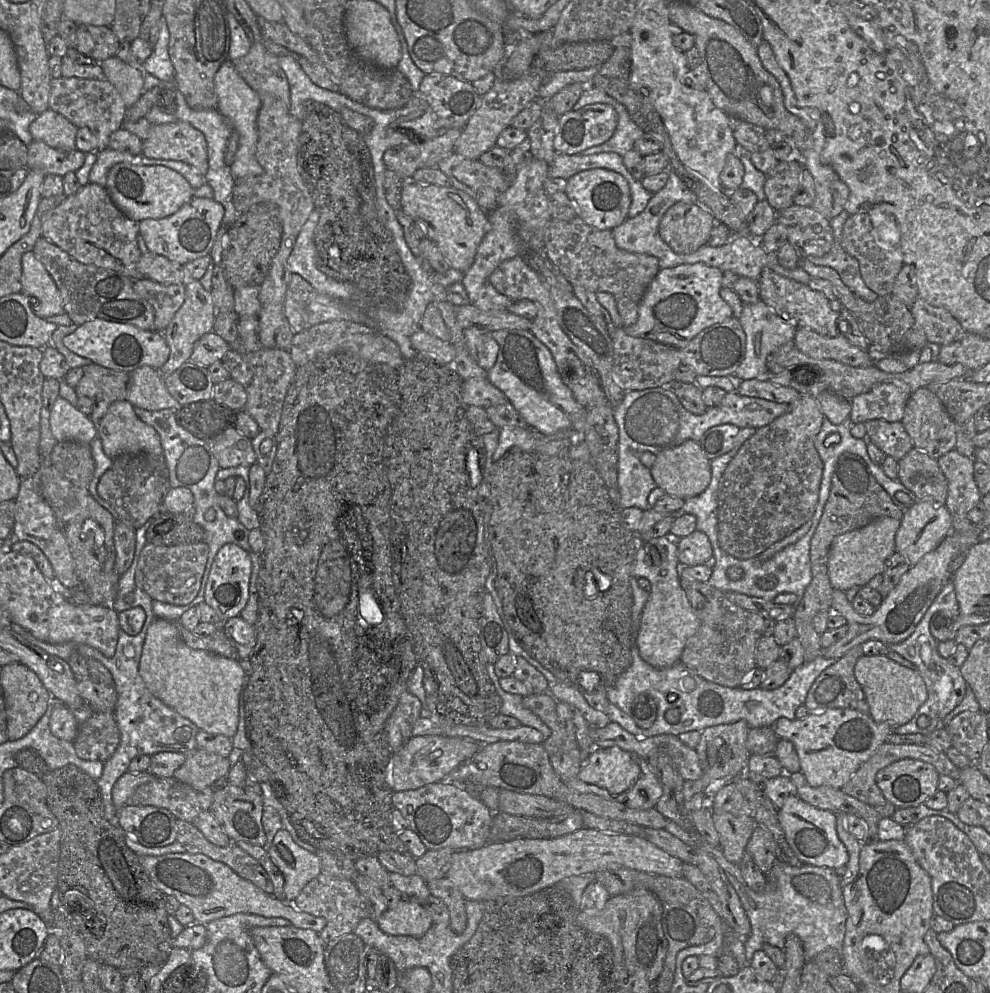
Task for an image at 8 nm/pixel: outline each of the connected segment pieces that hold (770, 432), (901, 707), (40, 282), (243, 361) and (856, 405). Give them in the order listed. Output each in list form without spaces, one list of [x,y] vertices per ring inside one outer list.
[[[800,394],[798,399],[789,405],[787,411],[783,415],[776,418],[770,424],[758,428],[755,434],[741,446],[735,457],[729,462],[721,477],[718,490],[718,542],[726,553],[742,560],[755,558],[776,542],[790,535],[803,524],[812,522],[811,520],[819,499],[820,484],[823,474],[823,461],[815,448],[814,441],[821,429],[823,420],[824,415],[815,396]]]
[[[862,655],[855,665],[854,675],[864,692],[870,716],[877,723],[887,723],[892,727],[908,723],[928,697],[924,680],[917,670],[884,655]]]
[[[33,252],[22,256],[22,291],[35,315],[46,319],[65,314],[55,281]]]
[[[261,348],[257,351],[237,352],[230,349],[221,362],[230,373],[230,378],[246,391],[247,402],[244,411],[257,422],[261,430],[276,437],[283,403],[297,368],[289,351]]]
[[[881,383],[852,400],[849,418],[855,423],[881,419],[901,421],[911,392],[892,383]]]

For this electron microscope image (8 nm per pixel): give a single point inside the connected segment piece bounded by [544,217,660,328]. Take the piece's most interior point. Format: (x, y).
(588, 257)

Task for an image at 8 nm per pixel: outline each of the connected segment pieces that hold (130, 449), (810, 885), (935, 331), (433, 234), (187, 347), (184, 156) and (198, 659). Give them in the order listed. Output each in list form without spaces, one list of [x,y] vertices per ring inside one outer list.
[[[127,400],[110,405],[99,422],[98,438],[103,451],[112,459],[136,454],[163,456],[159,434],[137,417]]]
[[[700,841],[700,847],[694,850],[706,850],[713,857],[717,857],[720,860],[721,865],[718,866],[721,873],[733,887],[741,901],[751,925],[749,936],[743,940],[748,965],[751,962],[753,954],[756,951],[762,950],[766,944],[784,951],[785,939],[789,935],[795,935],[799,938],[803,948],[805,962],[813,961],[818,954],[827,949],[834,949],[841,954],[847,910],[843,900],[841,879],[835,874],[835,869],[817,867],[809,864],[794,867],[782,862],[775,862],[770,872],[766,874],[765,888],[760,892],[755,892],[746,885],[741,875],[739,865],[728,861],[721,848],[713,847],[706,841]]]
[[[920,297],[910,311],[928,342],[948,345],[961,340],[967,333],[949,311],[933,306]]]
[[[406,180],[401,190],[400,210],[419,223],[451,268],[465,273],[473,264],[477,249],[488,230],[487,214],[466,193],[451,186],[418,184]]]
[[[187,281],[184,303],[163,332],[170,350],[167,362],[158,370],[163,377],[190,361],[196,342],[205,334],[213,331],[214,320],[215,307],[211,292],[205,290],[199,281]]]
[[[188,122],[152,125],[147,139],[143,141],[142,154],[147,158],[175,160],[197,168],[204,176],[208,171],[207,141],[204,134]]]
[[[155,618],[150,624],[138,672],[153,696],[193,722],[201,731],[232,738],[239,723],[244,670],[238,660],[188,647],[175,622]]]

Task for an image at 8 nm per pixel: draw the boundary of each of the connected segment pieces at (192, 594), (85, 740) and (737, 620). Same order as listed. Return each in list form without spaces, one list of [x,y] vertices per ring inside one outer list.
[[[204,542],[175,546],[146,543],[137,562],[135,584],[152,600],[179,606],[188,605],[199,593],[208,554],[209,547]]]
[[[94,711],[80,723],[73,742],[83,760],[106,762],[120,743],[120,731],[114,712]]]
[[[680,576],[680,584],[700,620],[700,627],[687,641],[680,661],[704,680],[724,687],[740,687],[743,678],[756,668],[755,649],[763,635],[765,618],[732,603],[724,592],[707,582]]]

